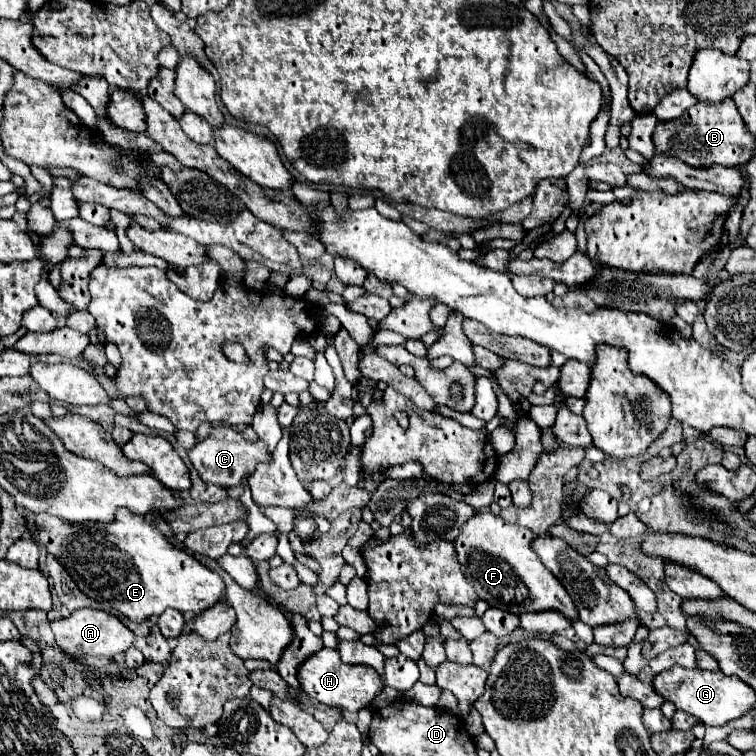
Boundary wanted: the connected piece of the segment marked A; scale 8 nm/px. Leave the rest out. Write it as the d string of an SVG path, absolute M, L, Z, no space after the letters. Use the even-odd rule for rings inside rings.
M91 608L75 610L69 618L53 620L51 628L59 650L65 652L75 662L79 662L85 656L105 656L113 660L117 654L123 654L129 646L133 646L135 640L133 632L127 626L123 626L123 622L117 616L111 616L103 610L91 610Z

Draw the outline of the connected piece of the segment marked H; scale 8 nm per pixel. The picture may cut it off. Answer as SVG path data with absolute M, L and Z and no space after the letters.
M321 648L319 652L311 654L297 670L297 680L301 684L301 692L329 708L359 712L369 706L369 702L383 690L383 680L379 674L369 666L349 666L341 662L337 648Z

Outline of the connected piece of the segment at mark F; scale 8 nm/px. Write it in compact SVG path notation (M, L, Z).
M477 512L461 526L453 546L465 578L475 588L479 598L489 602L489 606L513 614L555 608L575 620L577 610L573 608L573 600L561 582L557 582L557 578L553 578L553 574L549 574L549 570L543 566L541 558L533 550L533 540L535 534L527 528L509 524L491 512Z

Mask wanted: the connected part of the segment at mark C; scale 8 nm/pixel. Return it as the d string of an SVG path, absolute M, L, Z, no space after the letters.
M221 426L221 430L215 430L209 438L201 440L189 452L189 458L191 458L193 466L201 466L201 480L211 482L221 488L241 486L241 482L255 472L257 464L273 462L273 456L267 452L265 442L261 442L261 440L249 442L239 432L235 432L231 426Z

